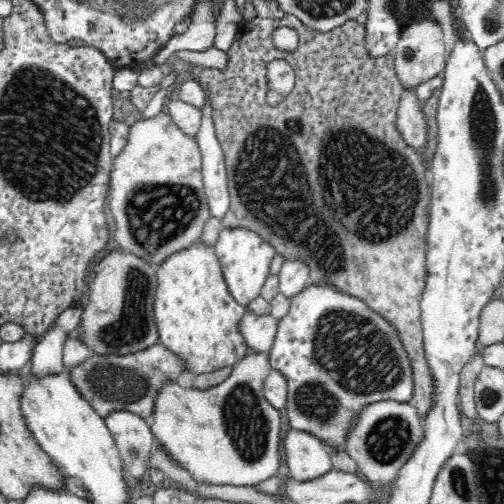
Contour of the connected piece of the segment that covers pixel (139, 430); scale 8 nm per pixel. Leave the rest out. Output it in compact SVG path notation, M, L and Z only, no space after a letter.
M113 409L103 419L114 439L121 460L125 460L125 466L131 474L140 479L147 469L144 468L144 460L155 440L153 430L141 416L126 410Z

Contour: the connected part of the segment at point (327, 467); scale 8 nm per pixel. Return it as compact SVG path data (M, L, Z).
M290 430L284 450L291 478L300 483L316 480L336 469L329 446L311 434Z

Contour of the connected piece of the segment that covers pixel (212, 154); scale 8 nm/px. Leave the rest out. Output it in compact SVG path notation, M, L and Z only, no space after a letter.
M208 98L202 104L201 111L201 123L194 138L203 152L203 176L208 194L208 205L210 205L212 216L222 219L228 214L231 206L225 152L215 133L213 107Z

